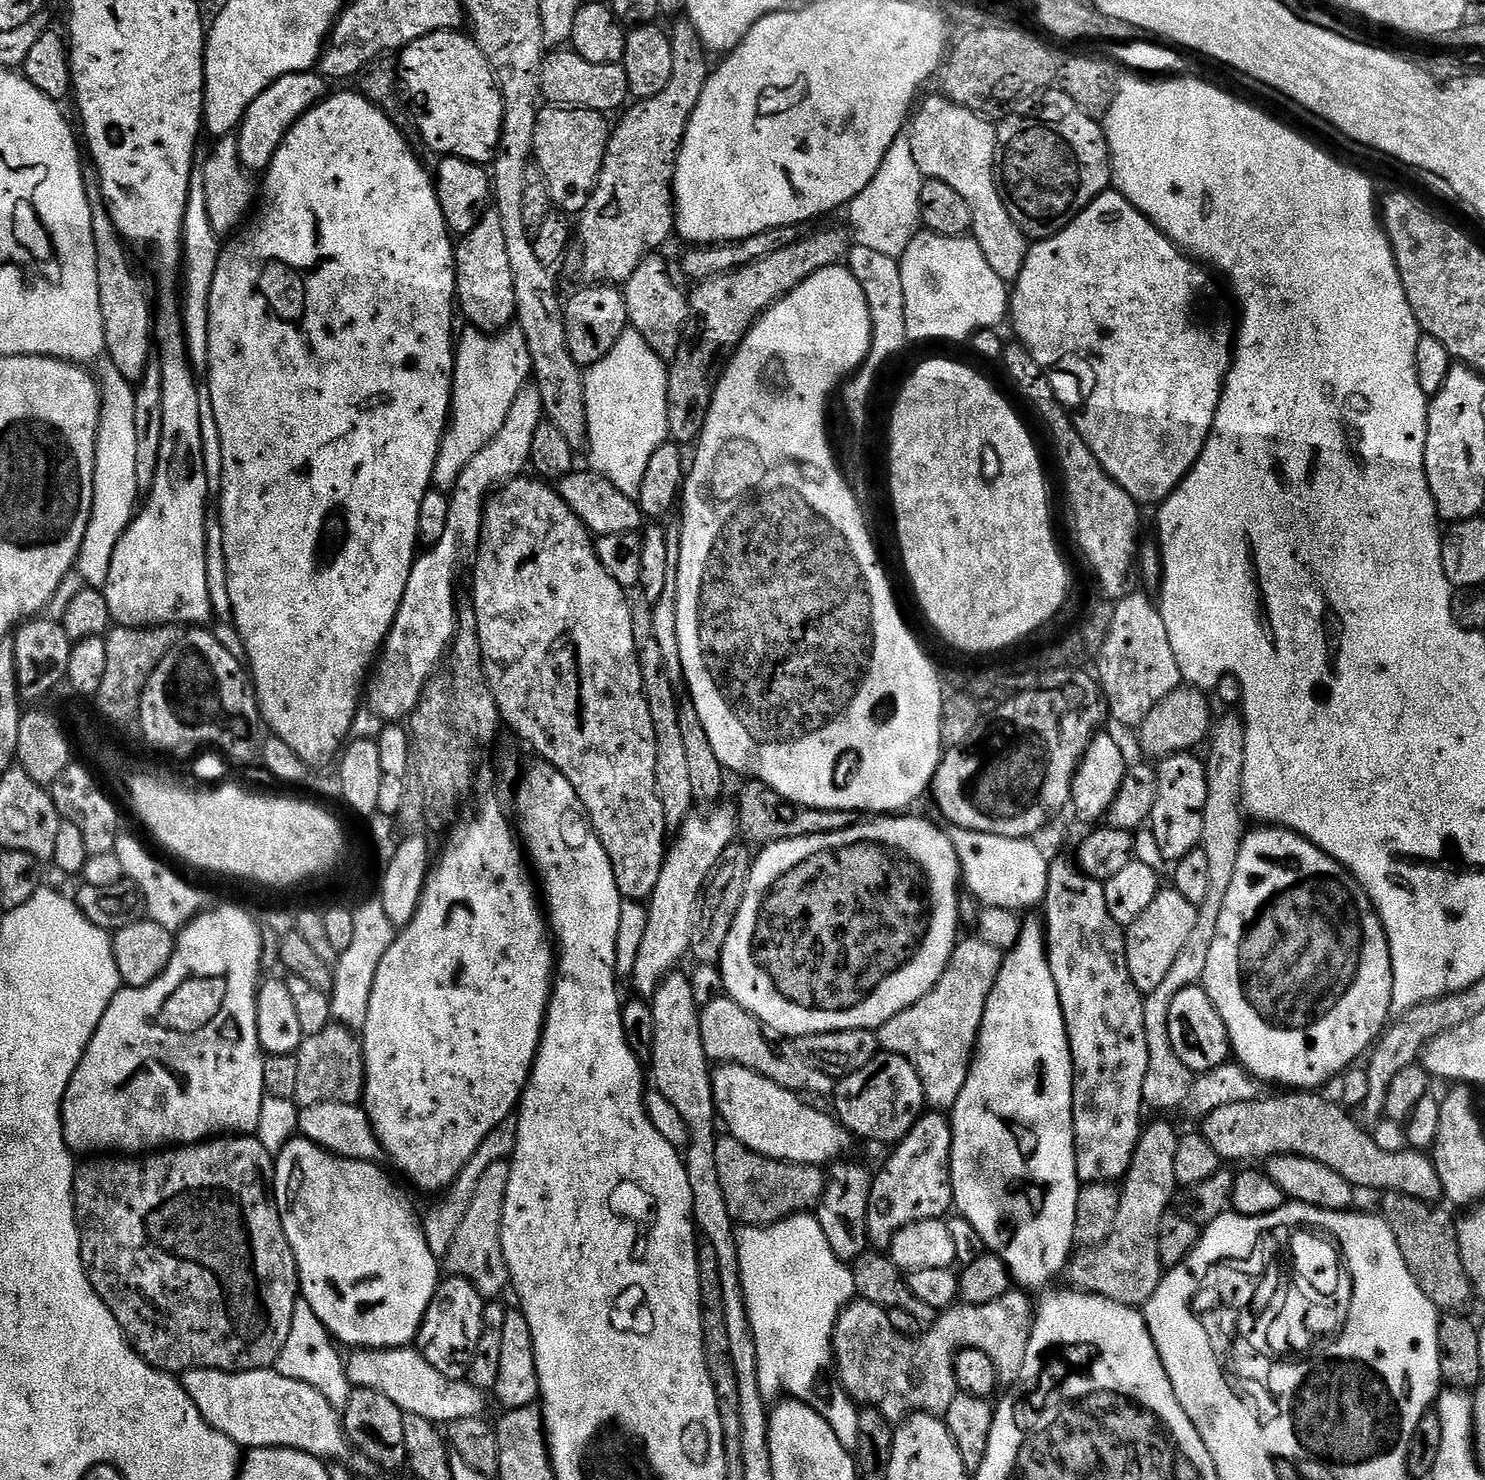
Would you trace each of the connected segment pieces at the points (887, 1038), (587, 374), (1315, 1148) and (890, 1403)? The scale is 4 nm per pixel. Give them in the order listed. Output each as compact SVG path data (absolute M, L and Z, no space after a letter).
M979 938L961 939L942 974L942 978L914 1006L894 1014L878 1029L880 1047L906 1058L922 1078L924 1102L932 1110L951 1110L966 1086L976 1042L998 970L1002 970L1005 953Z
M625 330L622 338L597 364L584 372L586 390L586 453L591 471L602 474L622 494L636 498L642 490L642 478L654 450L669 439L668 368L642 338L642 334Z
M1288 1090L1283 1094L1284 1096L1268 1096L1265 1095L1263 1098L1257 1098L1251 1100L1250 1102L1234 1102L1230 1106L1218 1106L1218 1110L1214 1110L1210 1115L1203 1117L1202 1124L1204 1124L1204 1128L1202 1127L1202 1135L1206 1138L1206 1142L1210 1142L1210 1146L1214 1146L1214 1150L1218 1150L1218 1154L1220 1155L1221 1161L1228 1162L1228 1160L1260 1160L1260 1162L1268 1161L1271 1156L1301 1156L1302 1158L1314 1158L1314 1162L1322 1162L1322 1166L1330 1166L1330 1170L1338 1170L1338 1174L1342 1174L1342 1178L1346 1178L1346 1182L1350 1182L1353 1186L1353 1189L1360 1190L1360 1188L1373 1188L1374 1191L1380 1192L1379 1194L1387 1194L1389 1192L1401 1192L1402 1194L1406 1194L1407 1196L1413 1196L1414 1198L1418 1198L1419 1200L1427 1200L1429 1202L1436 1202L1441 1199L1444 1195L1444 1191L1442 1190L1442 1178L1438 1178L1438 1170L1436 1169L1435 1162L1432 1161L1431 1155L1425 1154L1420 1150L1405 1150L1402 1152L1391 1152L1390 1150L1382 1150L1382 1146L1378 1146L1378 1142L1376 1141L1375 1135L1365 1125L1361 1124L1359 1119L1355 1115L1350 1114L1349 1109L1341 1106L1335 1099L1327 1100L1326 1097L1320 1096L1324 1094L1317 1094L1312 1090Z
M1013 1290L985 1306L957 1302L941 1311L937 1320L918 1336L898 1334L890 1323L887 1309L869 1300L855 1299L840 1312L832 1340L836 1374L848 1395L858 1404L877 1408L893 1424L901 1423L917 1412L943 1414L958 1391L954 1378L955 1354L963 1348L982 1350L998 1366L1001 1385L1011 1386L1022 1374L1026 1362L1026 1346L1030 1342L1034 1319L1034 1300L1027 1291Z

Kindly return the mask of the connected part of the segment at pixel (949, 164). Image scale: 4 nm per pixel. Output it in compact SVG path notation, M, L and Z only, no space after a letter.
M943 94L923 100L919 101L906 134L910 142L910 150L914 150L914 162L918 162L918 170L925 178L946 182L946 186L962 194L963 200L970 206L971 235L978 242L982 254L986 254L986 262L990 262L990 267L994 270L994 274L998 274L998 278L1006 282L1014 282L1018 274L1022 274L1022 266L1026 266L1030 237L1020 229L1018 222L1014 222L1014 218L1010 218L1010 210L1006 210L1006 202L1002 202L1002 194L996 185L997 125L991 124L987 120L989 118L987 115L956 104Z

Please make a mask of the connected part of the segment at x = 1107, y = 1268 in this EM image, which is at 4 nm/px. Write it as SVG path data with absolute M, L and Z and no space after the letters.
M1156 1120L1141 1131L1140 1141L1134 1150L1130 1170L1124 1175L1120 1188L1118 1219L1110 1238L1097 1248L1083 1249L1082 1254L1069 1259L1066 1277L1073 1289L1104 1296L1131 1308L1140 1308L1158 1290L1166 1270L1158 1258L1158 1234L1162 1218L1169 1215L1174 1204L1178 1185L1174 1178L1174 1157L1178 1155L1181 1133L1172 1124Z

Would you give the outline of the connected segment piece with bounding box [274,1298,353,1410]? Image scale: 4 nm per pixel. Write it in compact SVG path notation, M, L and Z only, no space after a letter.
M301 1298L294 1306L290 1338L286 1338L286 1345L283 1346L282 1354L274 1366L284 1377L314 1386L328 1402L338 1410L343 1410L350 1402L353 1386L348 1380L345 1357L343 1355L340 1357L339 1350L341 1351L328 1327L318 1318L318 1314L314 1314L314 1310L310 1310L310 1302Z

